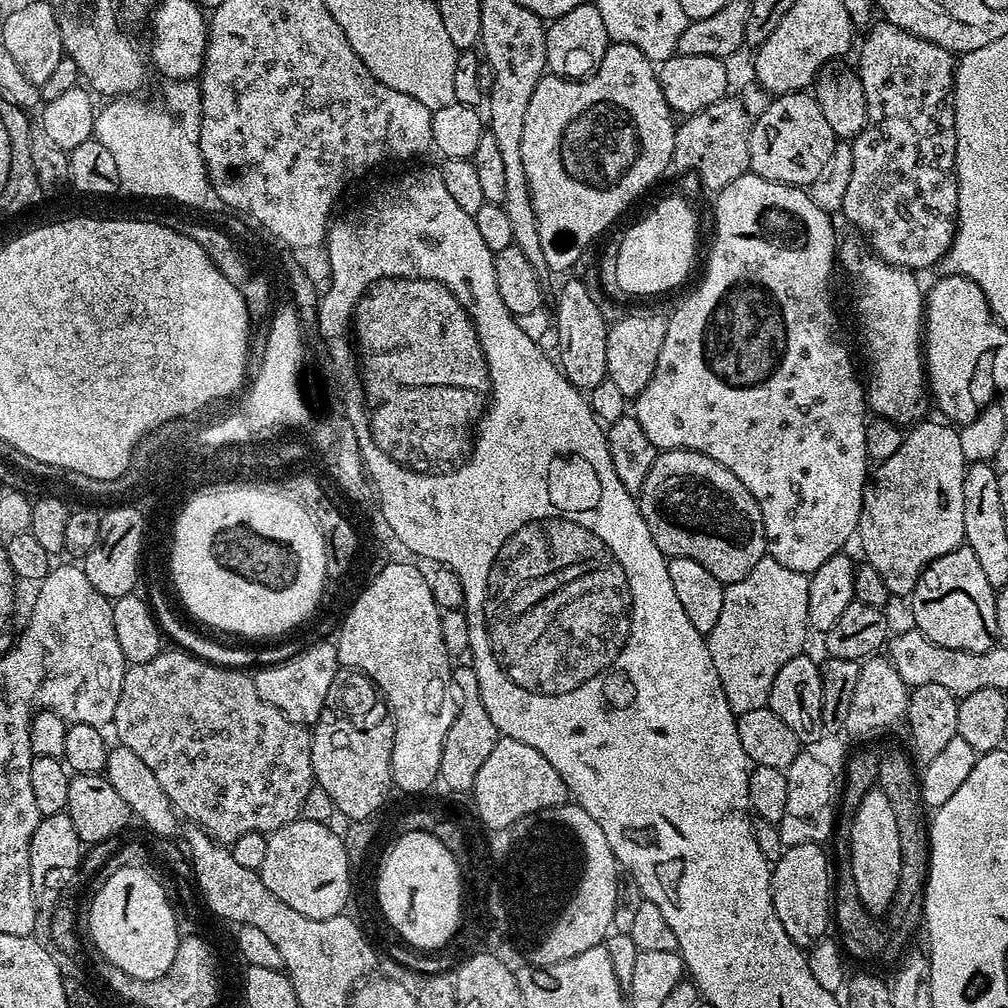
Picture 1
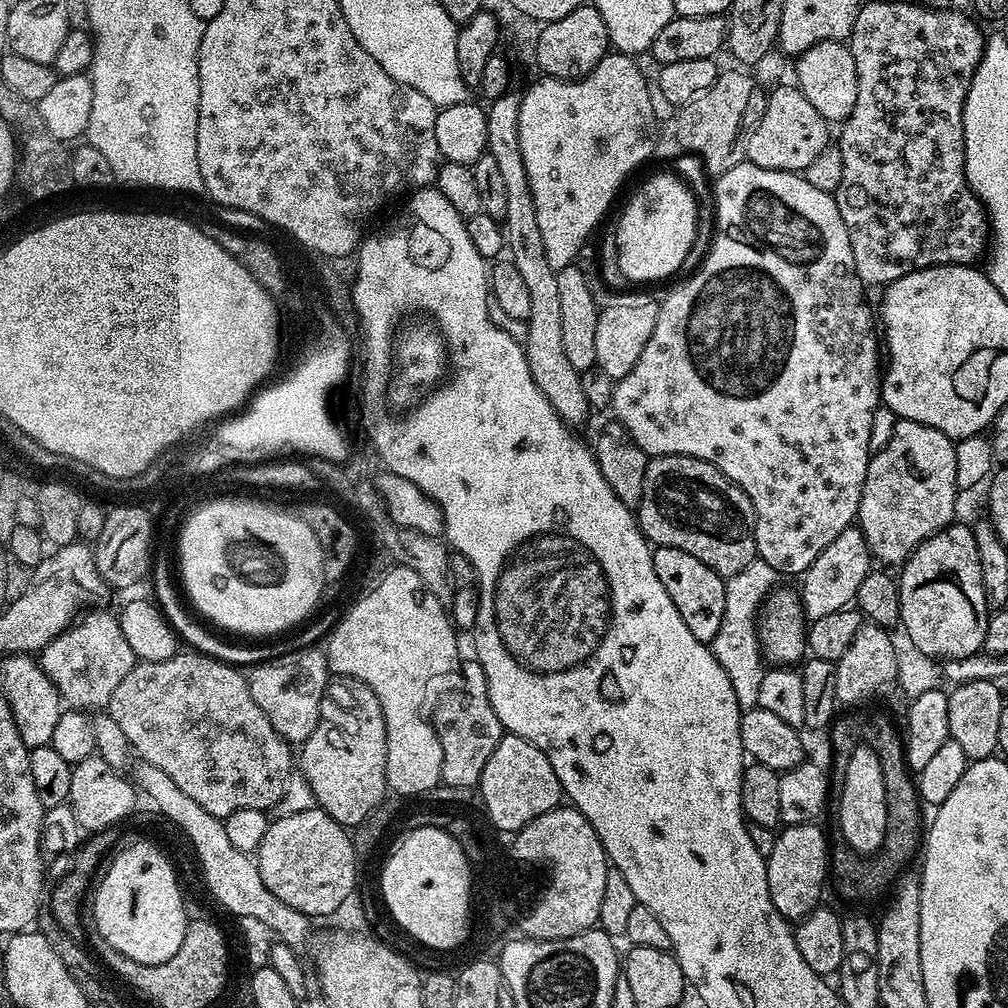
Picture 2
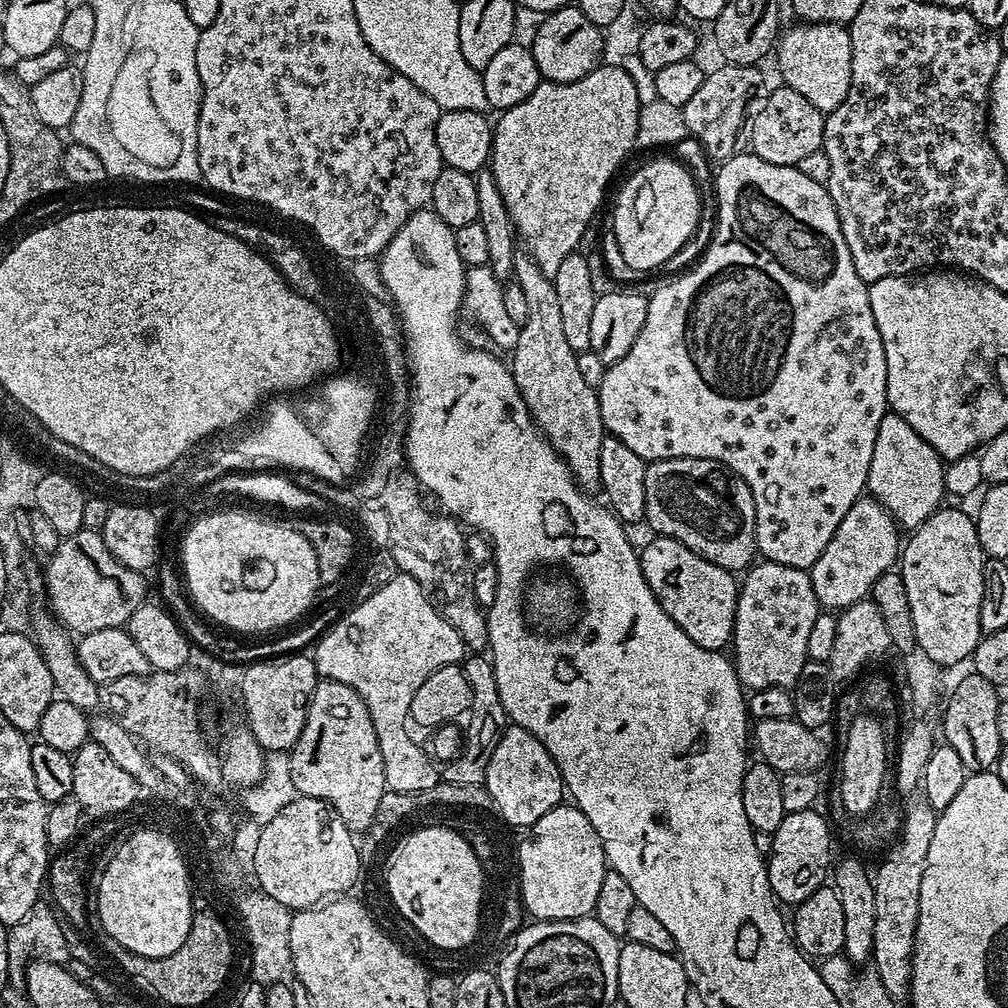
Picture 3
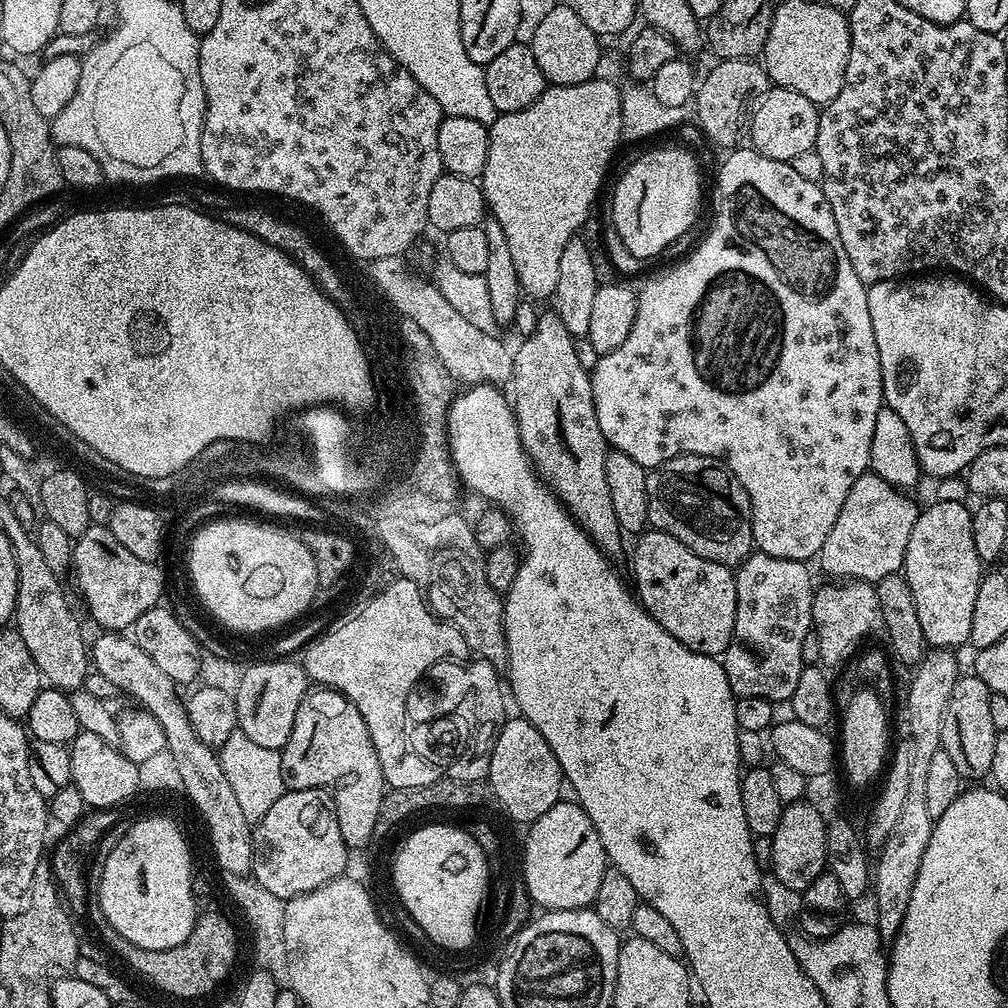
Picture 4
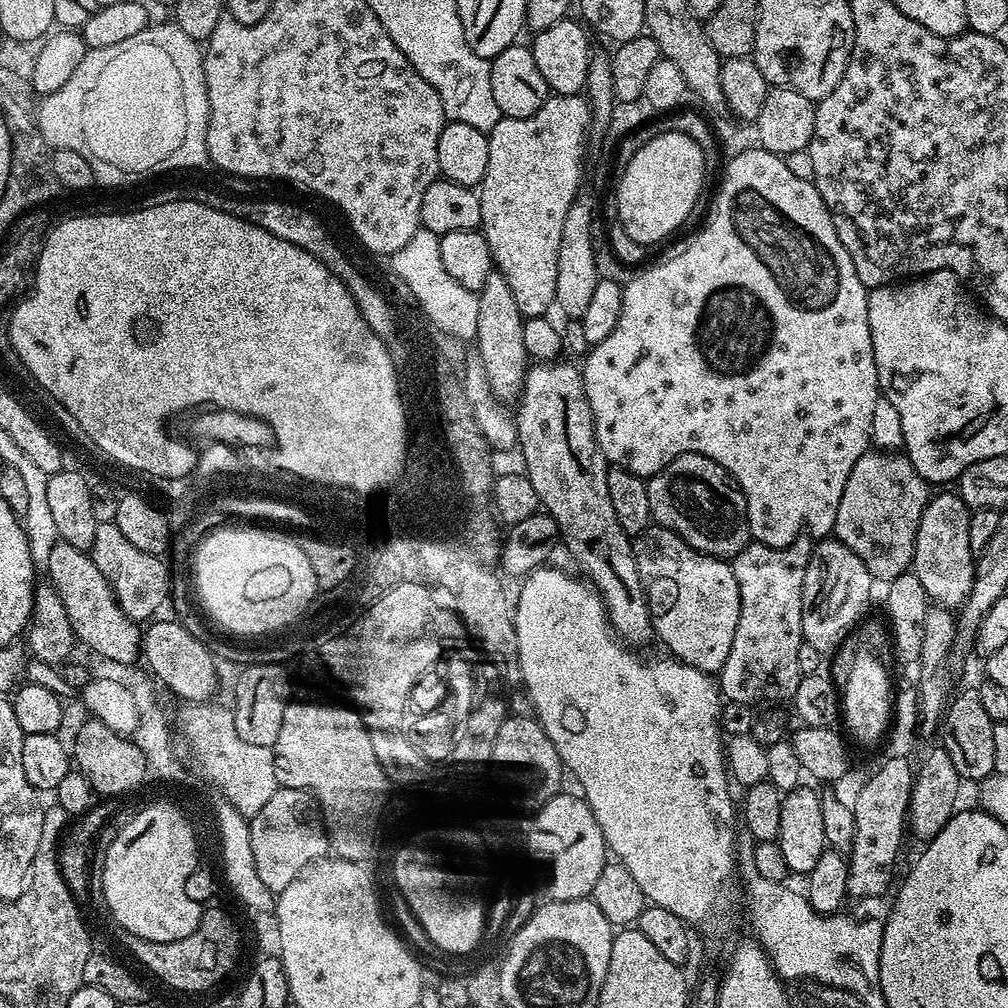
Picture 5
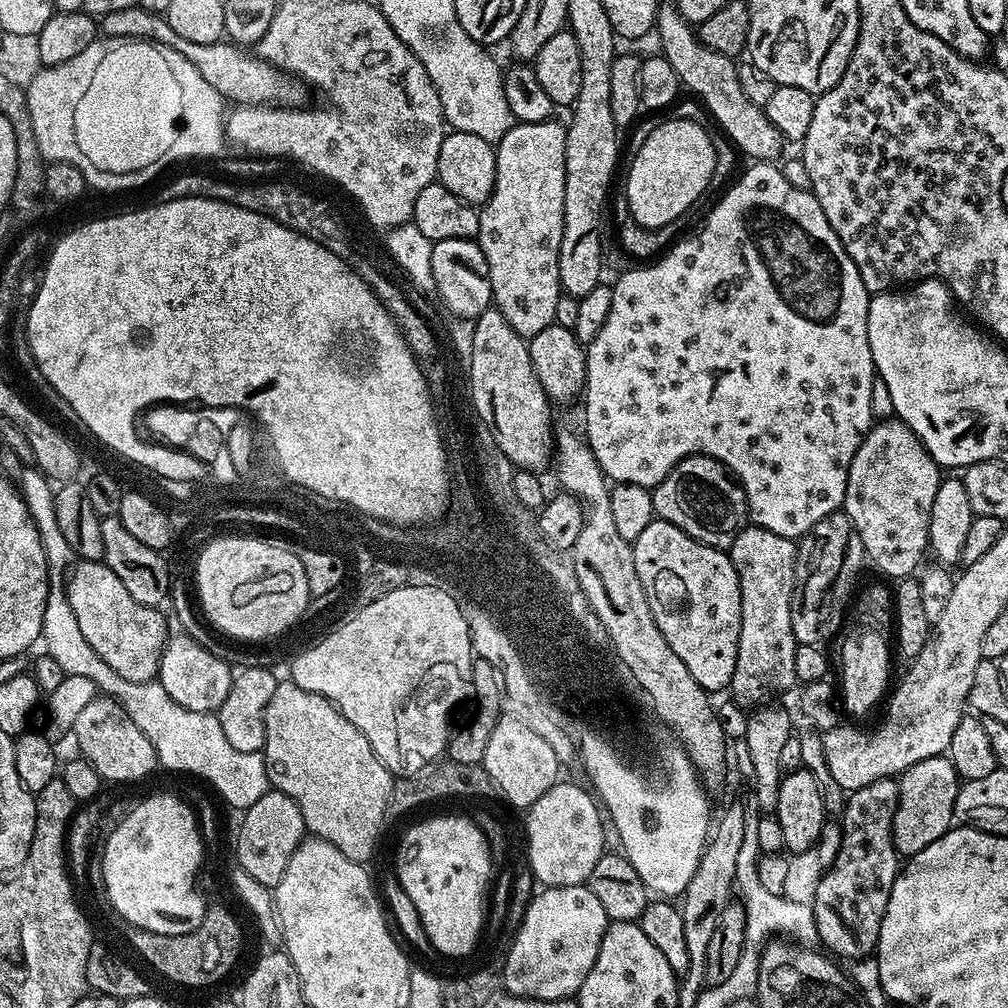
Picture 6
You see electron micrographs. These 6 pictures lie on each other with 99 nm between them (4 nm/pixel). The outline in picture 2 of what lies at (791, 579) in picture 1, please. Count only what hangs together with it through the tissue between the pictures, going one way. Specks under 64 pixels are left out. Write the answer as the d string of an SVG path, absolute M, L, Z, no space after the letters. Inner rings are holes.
M757 558L738 574L727 577L724 589L726 590L726 614L722 614L722 626L718 626L718 634L710 647L714 658L726 670L730 682L734 686L734 694L738 698L741 709L747 710L759 705L760 687L766 671L766 661L760 646L760 629L758 617L762 605L778 584L778 574L774 566L770 566Z

